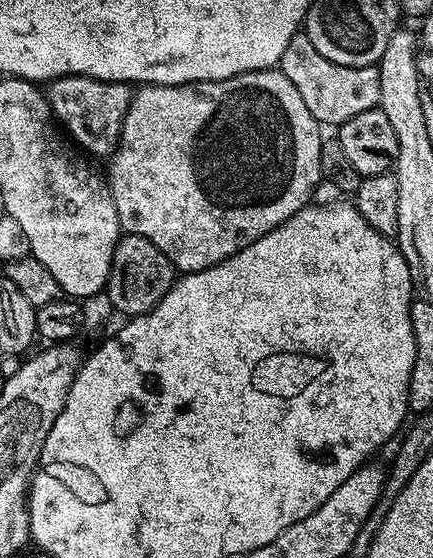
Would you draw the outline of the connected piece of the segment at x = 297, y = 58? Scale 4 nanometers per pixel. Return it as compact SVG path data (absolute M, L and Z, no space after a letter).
M303 31L290 39L286 51L282 51L278 68L286 75L286 79L290 79L290 83L294 83L294 87L298 87L298 95L302 95L310 115L314 115L321 126L342 126L354 119L354 115L362 115L362 111L370 111L379 106L382 79L376 65L334 63L326 59L326 55L322 55L314 43L310 43L308 34Z

